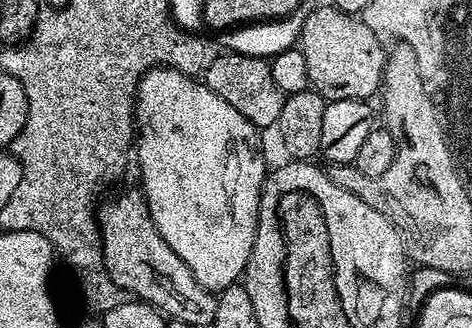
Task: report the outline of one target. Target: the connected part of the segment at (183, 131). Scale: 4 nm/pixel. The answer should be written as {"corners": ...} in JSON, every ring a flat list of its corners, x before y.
{"corners":[[158,67,149,69,137,84,137,100,135,102,135,165,141,168,141,182,139,188,145,194,145,202,149,208,151,219,155,227,159,227,159,235,167,239,167,247,191,267,191,275,195,275,197,282,204,289,210,291,220,291,227,288,228,285,236,285,242,280,247,259,251,255,251,247,255,243,255,231,257,230,257,216,259,215,259,203,261,202,261,189,265,185,267,176,267,166,265,163,265,154,262,148,262,140,259,136,259,130,256,125,251,124,227,99,219,99,215,91,211,91,205,86,204,80,188,73,181,73,178,69,168,67]]}

